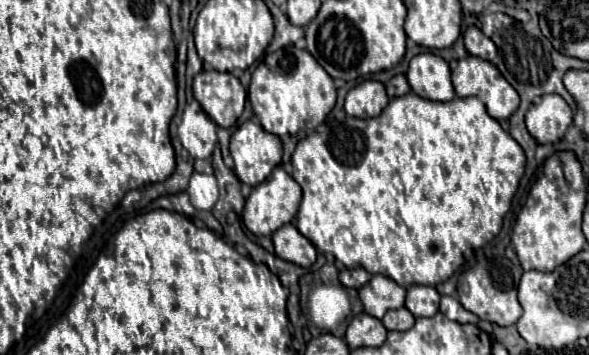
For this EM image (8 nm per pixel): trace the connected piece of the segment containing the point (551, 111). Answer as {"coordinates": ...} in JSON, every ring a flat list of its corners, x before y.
{"coordinates":[[545,95,525,115,527,129,539,143,559,141,573,123,573,111,561,95]]}

